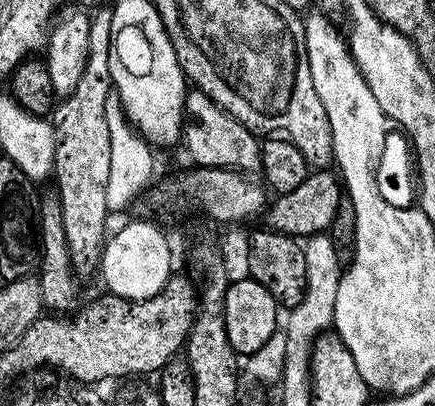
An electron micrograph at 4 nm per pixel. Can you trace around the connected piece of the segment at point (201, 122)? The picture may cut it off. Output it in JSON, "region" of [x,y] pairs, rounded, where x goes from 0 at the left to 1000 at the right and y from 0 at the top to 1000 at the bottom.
{"region":[[[437,219],[428,227],[428,271],[423,276],[423,355],[437,369],[444,399],[457,411],[526,411],[559,426],[595,419],[595,345],[586,325],[566,315],[508,264],[499,264],[469,227]]]}

